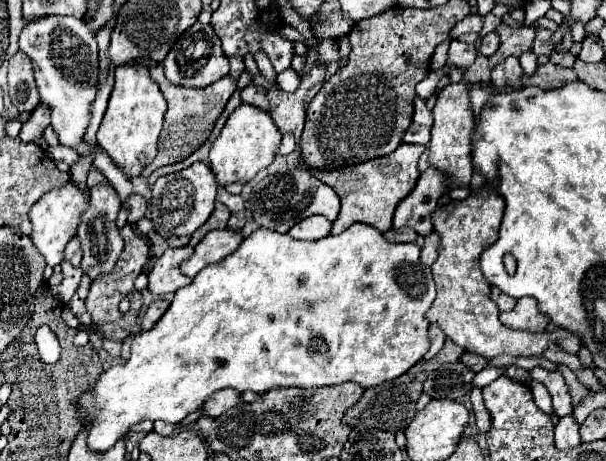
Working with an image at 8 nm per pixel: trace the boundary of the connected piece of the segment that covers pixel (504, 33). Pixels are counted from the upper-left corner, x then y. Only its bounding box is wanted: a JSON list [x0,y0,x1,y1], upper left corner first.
[490,23,534,67]

